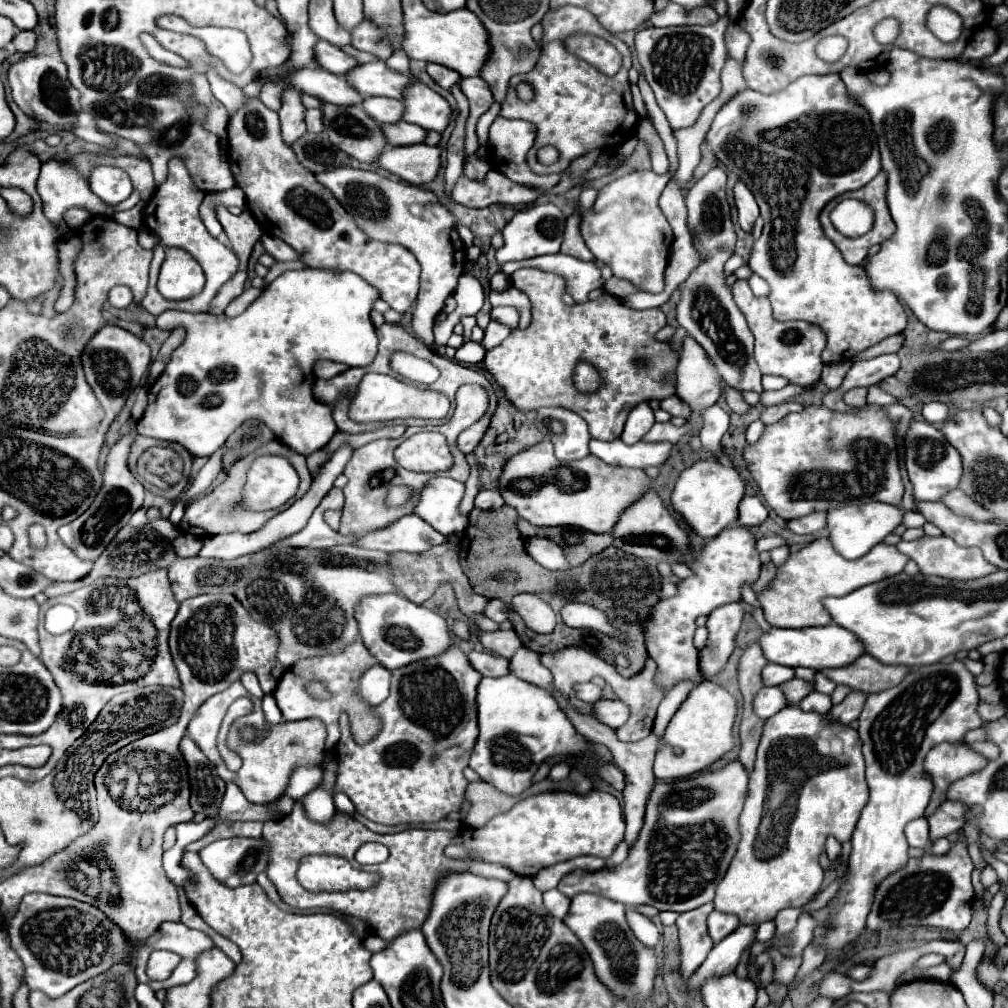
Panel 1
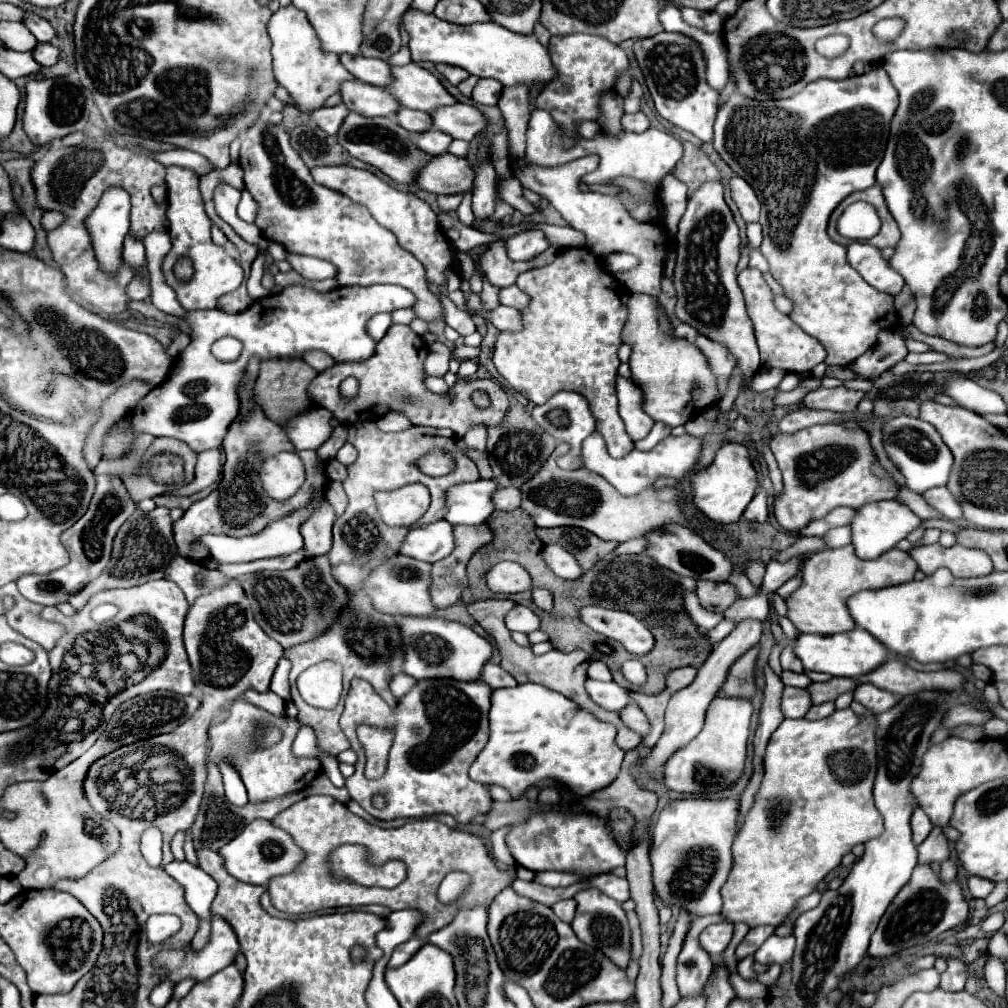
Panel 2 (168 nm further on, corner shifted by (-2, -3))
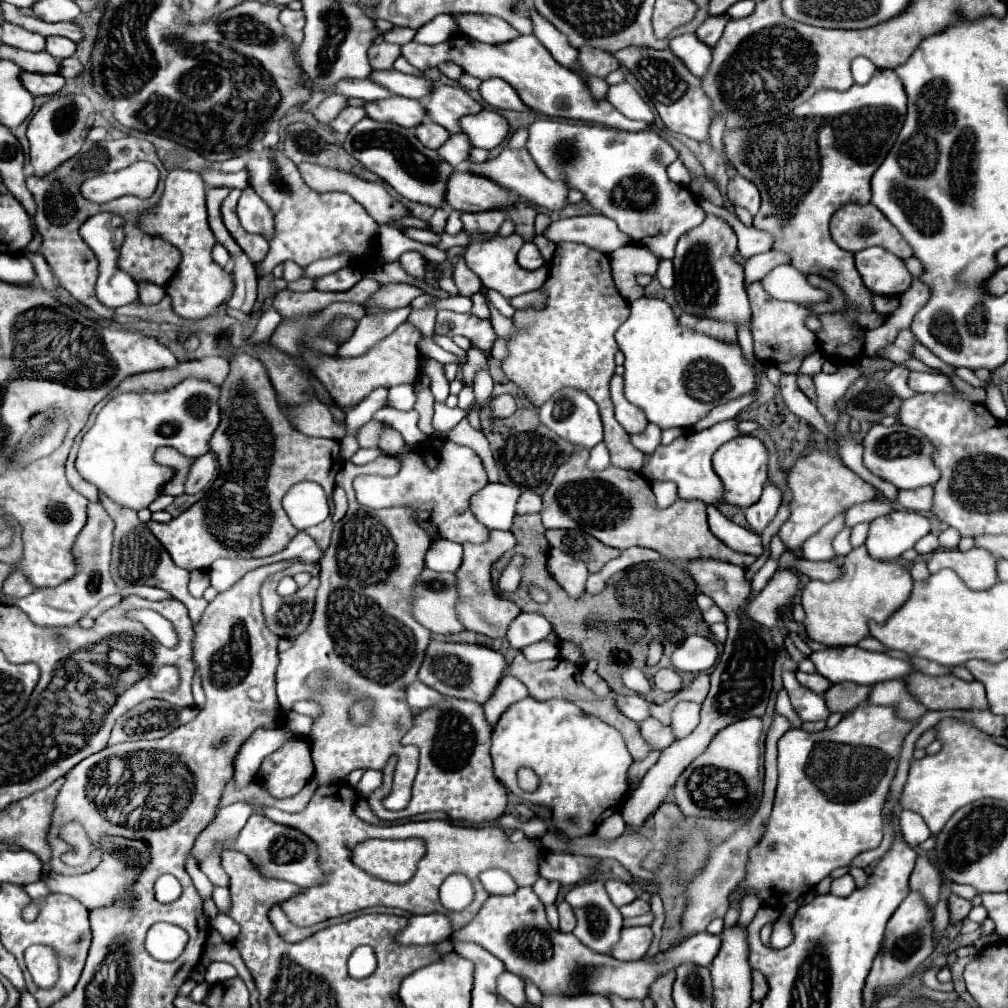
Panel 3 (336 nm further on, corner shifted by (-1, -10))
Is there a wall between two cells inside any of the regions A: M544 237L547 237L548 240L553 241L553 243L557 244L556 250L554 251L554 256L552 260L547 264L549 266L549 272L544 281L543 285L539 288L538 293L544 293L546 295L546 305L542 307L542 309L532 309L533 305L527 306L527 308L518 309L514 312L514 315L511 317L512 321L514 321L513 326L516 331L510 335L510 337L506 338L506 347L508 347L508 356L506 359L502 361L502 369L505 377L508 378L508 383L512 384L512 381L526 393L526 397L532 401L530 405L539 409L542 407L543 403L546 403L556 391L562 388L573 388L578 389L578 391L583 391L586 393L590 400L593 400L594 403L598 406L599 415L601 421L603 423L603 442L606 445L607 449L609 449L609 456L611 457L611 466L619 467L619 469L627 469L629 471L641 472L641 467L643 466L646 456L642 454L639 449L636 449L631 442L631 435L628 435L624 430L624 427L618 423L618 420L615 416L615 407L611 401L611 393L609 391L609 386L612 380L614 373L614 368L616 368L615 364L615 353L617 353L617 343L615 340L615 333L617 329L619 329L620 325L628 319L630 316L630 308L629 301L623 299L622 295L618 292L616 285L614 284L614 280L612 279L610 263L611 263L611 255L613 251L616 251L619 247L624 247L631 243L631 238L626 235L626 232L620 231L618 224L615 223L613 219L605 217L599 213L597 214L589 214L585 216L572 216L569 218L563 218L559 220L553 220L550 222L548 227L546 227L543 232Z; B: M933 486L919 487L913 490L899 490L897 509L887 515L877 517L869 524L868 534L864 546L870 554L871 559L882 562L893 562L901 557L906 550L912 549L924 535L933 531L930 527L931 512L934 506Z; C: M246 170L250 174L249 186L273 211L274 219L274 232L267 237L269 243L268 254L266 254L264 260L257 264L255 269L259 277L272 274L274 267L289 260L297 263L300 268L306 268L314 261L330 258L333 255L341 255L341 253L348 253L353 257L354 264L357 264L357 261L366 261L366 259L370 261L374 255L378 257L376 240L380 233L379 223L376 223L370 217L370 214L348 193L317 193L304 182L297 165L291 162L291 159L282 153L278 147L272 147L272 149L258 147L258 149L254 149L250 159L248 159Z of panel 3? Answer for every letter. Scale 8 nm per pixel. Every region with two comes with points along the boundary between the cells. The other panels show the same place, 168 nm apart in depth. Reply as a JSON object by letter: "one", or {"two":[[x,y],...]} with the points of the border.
{"A":{"two":[[557,244],[561,241],[583,243],[610,255]]},"B":{"two":[[898,508],[903,507],[928,515]]},"C":"one"}

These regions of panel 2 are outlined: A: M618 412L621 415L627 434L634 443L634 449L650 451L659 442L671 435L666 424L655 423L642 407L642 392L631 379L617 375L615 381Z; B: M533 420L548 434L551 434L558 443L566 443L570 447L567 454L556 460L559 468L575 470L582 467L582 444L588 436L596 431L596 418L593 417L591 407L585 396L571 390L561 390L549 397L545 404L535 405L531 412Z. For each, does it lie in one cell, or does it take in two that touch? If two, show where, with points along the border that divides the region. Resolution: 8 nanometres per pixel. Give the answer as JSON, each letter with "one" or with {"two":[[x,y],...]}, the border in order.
{"A":{"two":[[656,423],[643,437],[634,443]]},"B":"one"}

